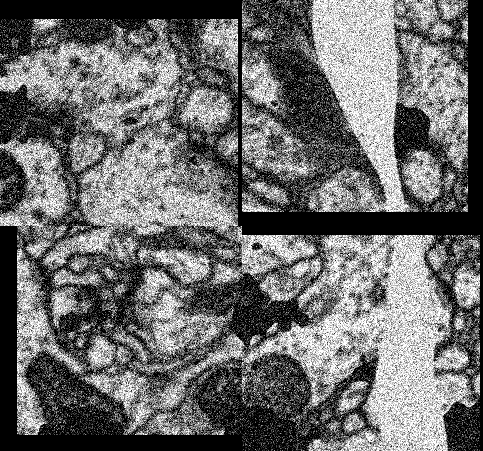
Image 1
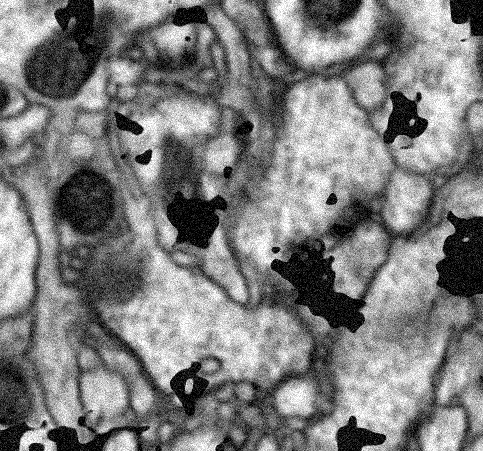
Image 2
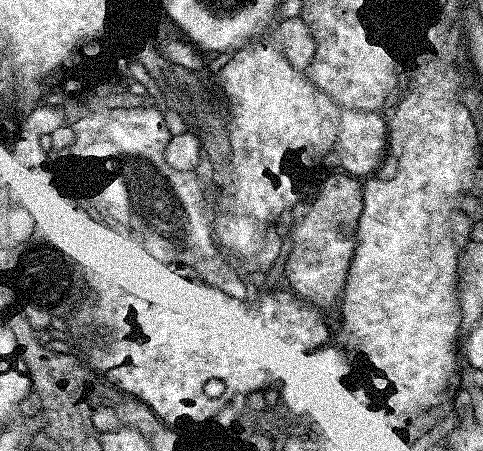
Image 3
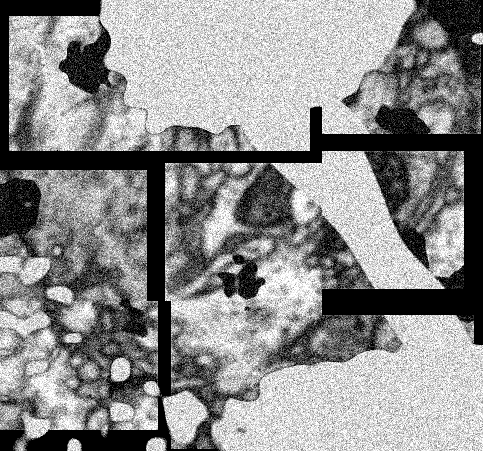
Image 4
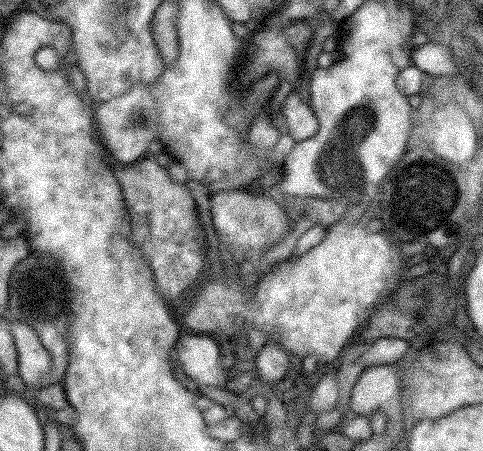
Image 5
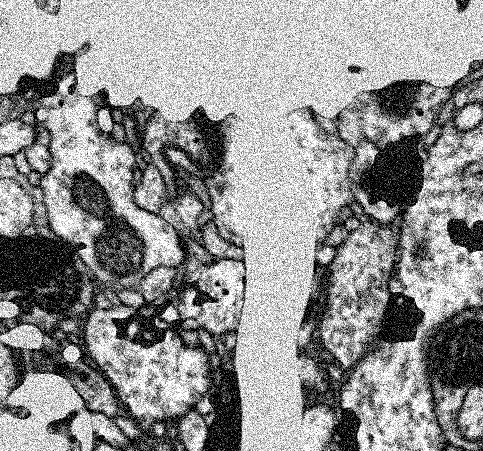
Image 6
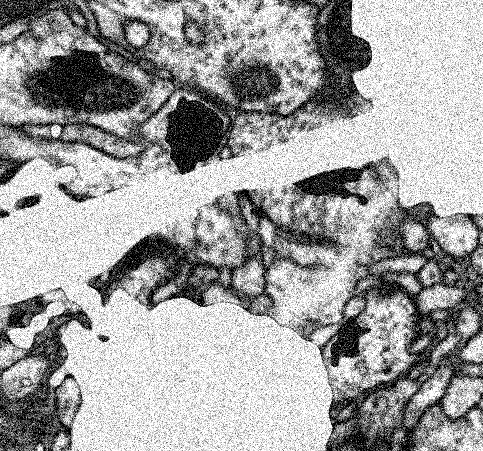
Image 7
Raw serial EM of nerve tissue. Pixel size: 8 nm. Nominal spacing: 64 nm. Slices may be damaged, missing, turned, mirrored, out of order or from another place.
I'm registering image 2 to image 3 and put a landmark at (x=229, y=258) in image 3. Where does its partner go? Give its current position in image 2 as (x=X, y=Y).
(x=241, y=263)

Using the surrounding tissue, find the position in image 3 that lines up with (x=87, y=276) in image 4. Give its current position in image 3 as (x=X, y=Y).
(x=293, y=295)

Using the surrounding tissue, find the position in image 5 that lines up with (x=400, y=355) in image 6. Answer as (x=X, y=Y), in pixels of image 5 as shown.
(x=111, y=294)

